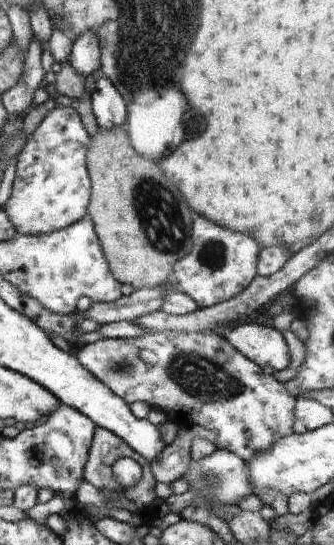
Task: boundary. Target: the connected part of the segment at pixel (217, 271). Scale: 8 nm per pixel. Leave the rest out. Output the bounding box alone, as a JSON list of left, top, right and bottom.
[168,217,263,308]

